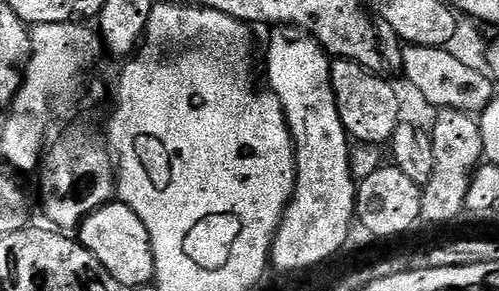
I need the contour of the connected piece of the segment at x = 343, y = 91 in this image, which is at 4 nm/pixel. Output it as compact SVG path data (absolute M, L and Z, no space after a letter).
M341 59L331 64L330 74L332 91L336 95L336 107L340 111L340 119L344 123L347 134L355 142L362 141L358 143L385 146L401 122L399 101L395 98L395 92L392 91L391 82L385 80L385 76L360 67L360 63Z

